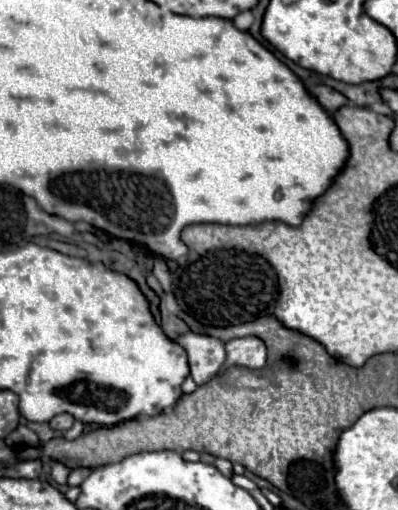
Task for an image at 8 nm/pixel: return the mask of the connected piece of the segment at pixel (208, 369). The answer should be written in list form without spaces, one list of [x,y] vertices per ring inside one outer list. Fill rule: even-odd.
[[[187,332],[185,336],[171,336],[171,338],[177,340],[187,350],[191,378],[195,380],[197,386],[203,386],[207,384],[207,380],[213,380],[227,360],[225,344],[219,338],[195,334],[195,332]]]

